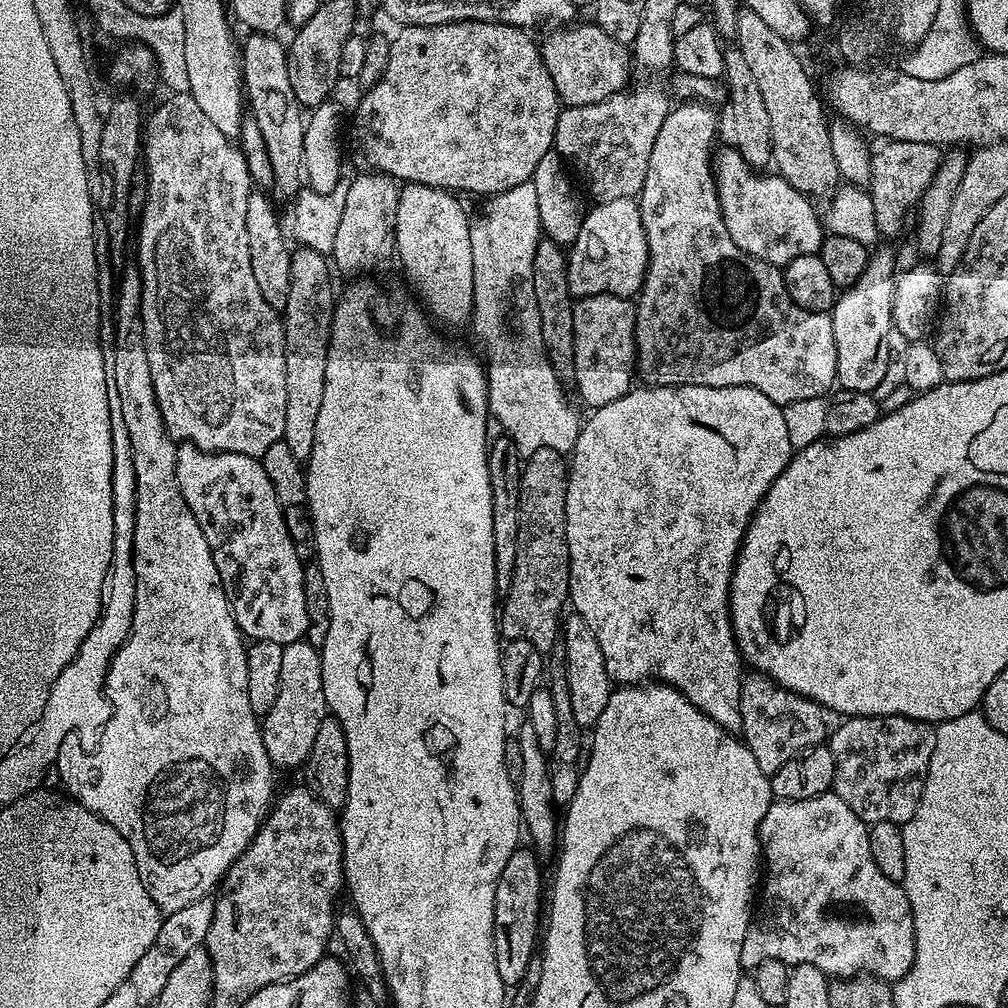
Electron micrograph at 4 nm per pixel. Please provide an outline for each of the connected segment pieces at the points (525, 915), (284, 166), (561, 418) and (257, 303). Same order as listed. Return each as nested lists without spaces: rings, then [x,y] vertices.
[[[517,847],[516,852],[510,854],[506,866],[502,866],[502,874],[495,880],[494,966],[498,966],[498,978],[502,978],[506,986],[517,986],[523,982],[527,968],[538,952],[538,937],[542,932],[540,899],[546,896],[546,880],[544,884],[539,863],[541,861],[531,847]]]
[[[252,34],[242,44],[242,92],[247,107],[252,107],[251,119],[262,130],[262,142],[266,142],[266,154],[270,154],[272,182],[275,191],[288,198],[295,197],[302,188],[303,134],[305,121],[300,118],[302,109],[296,101],[294,86],[290,86],[288,53],[285,45],[268,34]]]
[[[531,180],[522,182],[522,186],[514,186],[510,190],[500,192],[497,196],[489,196],[483,201],[484,209],[480,212],[480,217],[471,221],[470,228],[470,249],[473,250],[473,304],[470,317],[472,332],[480,339],[480,344],[484,347],[483,367],[486,369],[488,377],[488,410],[493,421],[501,424],[503,435],[509,436],[516,451],[521,457],[527,458],[534,454],[534,450],[554,450],[561,454],[571,453],[573,446],[576,445],[576,439],[580,433],[582,416],[576,413],[574,405],[568,401],[566,393],[560,389],[562,384],[561,377],[556,375],[556,371],[550,366],[546,358],[546,350],[542,346],[542,322],[538,318],[538,302],[534,302],[534,250],[538,250],[538,242],[542,239],[540,227],[537,191],[534,190]]]
[[[178,92],[167,97],[169,100],[153,114],[147,117],[142,128],[142,160],[148,163],[144,207],[140,220],[140,237],[135,237],[136,256],[140,277],[142,278],[142,326],[146,334],[146,359],[150,362],[150,378],[154,384],[154,394],[158,410],[162,414],[164,429],[177,442],[195,444],[204,452],[237,452],[257,458],[274,442],[284,439],[286,426],[286,350],[284,344],[284,321],[258,290],[258,283],[250,266],[249,243],[246,236],[246,208],[248,196],[254,191],[254,185],[244,153],[228,137],[206,118],[202,106],[194,102],[188,92]]]

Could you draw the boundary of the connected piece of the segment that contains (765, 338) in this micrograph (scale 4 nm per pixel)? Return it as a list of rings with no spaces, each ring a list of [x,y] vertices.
[[[680,102],[669,111],[666,122],[662,122],[662,130],[658,130],[658,138],[654,138],[654,150],[650,150],[650,162],[646,166],[646,182],[638,197],[642,226],[646,230],[648,243],[648,273],[644,276],[644,286],[638,293],[636,306],[636,372],[645,385],[661,388],[671,384],[693,384],[694,386],[750,386],[762,390],[770,402],[778,405],[790,402],[802,402],[802,398],[827,397],[832,384],[837,383],[836,367],[838,366],[838,350],[834,340],[832,317],[826,312],[811,312],[798,306],[790,298],[786,290],[784,273],[775,264],[768,264],[759,256],[746,254],[730,238],[730,230],[726,230],[726,222],[722,218],[720,199],[716,193],[716,181],[712,171],[711,159],[714,155],[716,140],[716,116],[706,103]]]

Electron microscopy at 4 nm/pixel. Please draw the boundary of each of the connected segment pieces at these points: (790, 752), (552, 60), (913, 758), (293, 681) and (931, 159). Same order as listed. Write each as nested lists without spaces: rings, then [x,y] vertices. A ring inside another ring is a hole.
[[[752,670],[749,673],[749,676],[747,673],[740,681],[740,732],[750,754],[754,754],[754,762],[758,762],[758,770],[762,770],[762,774],[770,778],[802,750],[813,748],[815,744],[825,743],[829,739],[829,717],[825,709],[807,696],[800,696],[797,692],[783,688],[763,672]]]
[[[572,26],[563,27],[561,30],[552,30],[545,38],[544,44],[539,45],[540,55],[544,57],[544,65],[565,105],[577,108],[583,104],[597,104],[605,100],[604,92],[612,96],[616,92],[623,92],[629,87],[630,82],[624,78],[624,68],[634,68],[634,64],[624,64],[625,52],[616,48],[614,38],[610,34],[599,30],[590,30],[583,36],[575,32]],[[596,40],[604,44],[604,56],[596,56]],[[600,68],[600,72],[596,72]],[[596,84],[604,88],[604,92],[596,92]]]
[[[853,716],[845,719],[843,723],[844,725],[837,732],[835,729],[830,736],[830,747],[834,754],[834,782],[832,783],[832,787],[836,796],[842,798],[842,802],[846,802],[846,806],[850,806],[850,810],[854,810],[854,814],[858,814],[858,818],[869,826],[878,822],[890,822],[891,824],[902,826],[906,821],[912,820],[924,793],[924,776],[930,766],[930,754],[934,754],[936,733],[933,725],[922,720],[911,720],[908,716]]]
[[[307,639],[285,645],[278,694],[274,706],[263,715],[261,723],[263,746],[272,764],[278,768],[301,767],[311,752],[318,727],[327,716],[319,649]]]
[[[888,140],[870,156],[870,178],[866,185],[874,202],[874,218],[878,230],[885,237],[892,236],[900,228],[908,207],[919,201],[921,194],[930,186],[936,171],[940,168],[942,152],[937,145],[926,142],[902,142]]]

